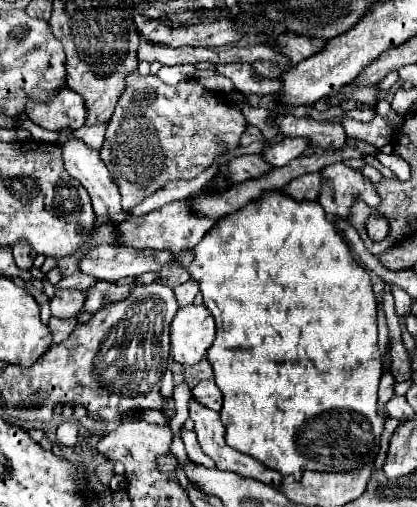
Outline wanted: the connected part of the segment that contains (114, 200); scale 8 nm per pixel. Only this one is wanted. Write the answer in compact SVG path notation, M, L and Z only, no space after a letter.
M61 129L61 139L57 141L63 149L63 161L65 161L65 169L69 171L71 177L77 177L81 181L81 185L89 191L91 201L93 201L93 209L97 217L107 219L107 223L111 225L119 225L121 221L127 221L131 217L131 213L125 213L125 209L121 209L121 193L117 189L117 185L113 185L113 179L109 177L109 171L105 167L105 163L101 161L99 153L91 147L87 147L81 139L73 139L71 137L71 129Z

